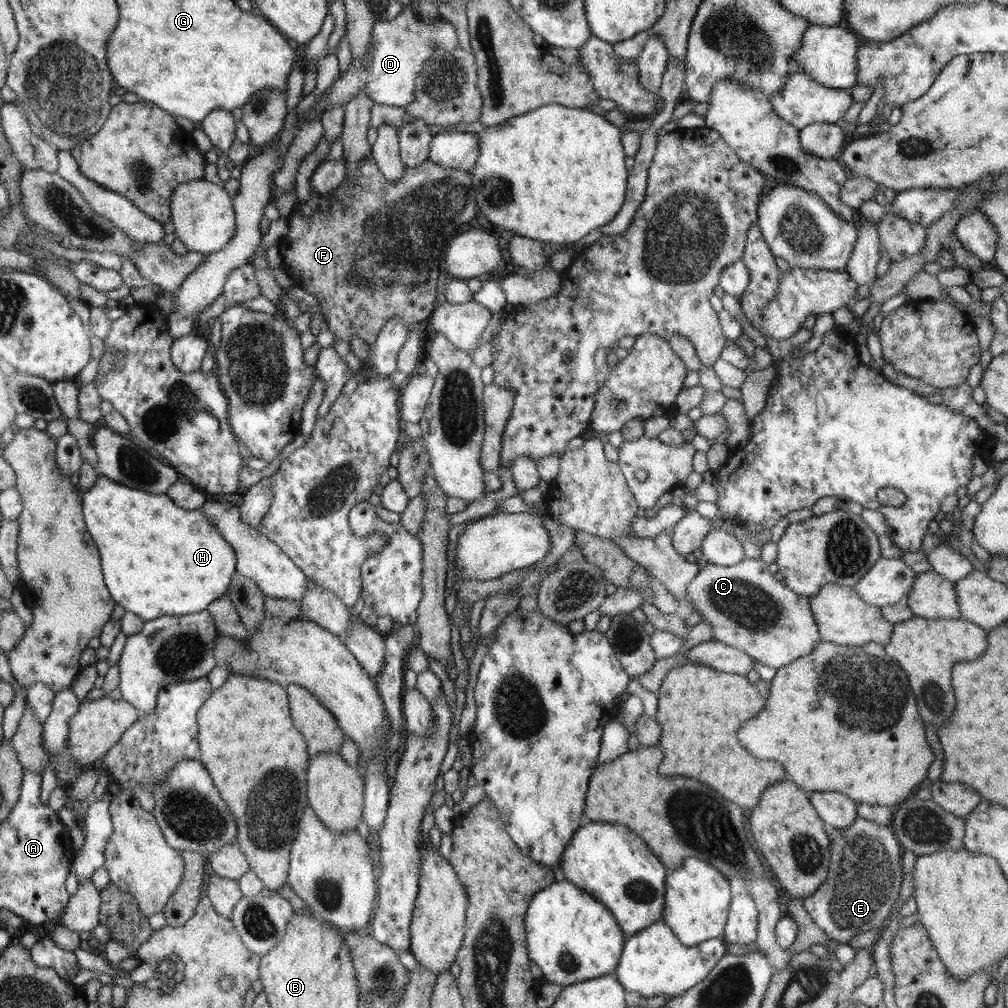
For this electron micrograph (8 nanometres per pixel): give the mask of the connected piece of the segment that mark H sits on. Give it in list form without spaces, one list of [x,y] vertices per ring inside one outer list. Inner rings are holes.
[[[100,476],[98,480],[81,496],[83,519],[86,523],[87,531],[97,544],[97,549],[101,558],[101,571],[104,577],[104,584],[109,590],[110,596],[115,604],[119,604],[128,612],[134,613],[143,621],[154,620],[166,615],[187,615],[207,610],[208,605],[216,600],[216,597],[226,594],[230,579],[236,570],[236,553],[233,548],[224,540],[224,537],[217,531],[215,524],[207,518],[201,511],[184,510],[178,508],[167,494],[152,494],[142,492],[140,489],[128,488],[119,482],[110,480],[108,477]]]

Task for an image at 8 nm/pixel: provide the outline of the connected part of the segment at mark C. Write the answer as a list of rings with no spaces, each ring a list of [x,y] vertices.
[[[744,557],[733,565],[707,562],[686,587],[694,611],[712,625],[713,640],[748,653],[755,662],[775,669],[806,656],[821,643],[809,597],[794,592],[774,579],[761,558]]]

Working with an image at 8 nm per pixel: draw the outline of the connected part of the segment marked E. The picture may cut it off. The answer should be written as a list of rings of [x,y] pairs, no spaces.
[[[858,817],[846,828],[836,828],[824,823],[824,830],[831,840],[831,857],[827,877],[810,895],[802,899],[802,904],[810,918],[824,932],[828,939],[838,943],[850,943],[857,934],[878,928],[886,923],[886,916],[892,910],[892,905],[898,900],[903,872],[901,869],[902,846],[889,825],[878,824]]]

